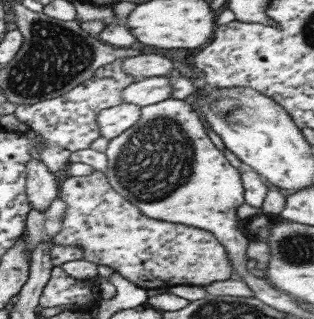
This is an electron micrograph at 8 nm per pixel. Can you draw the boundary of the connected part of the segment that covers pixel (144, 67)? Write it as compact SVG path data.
M140 54L124 60L123 70L138 79L164 76L174 70L174 62L160 54Z

